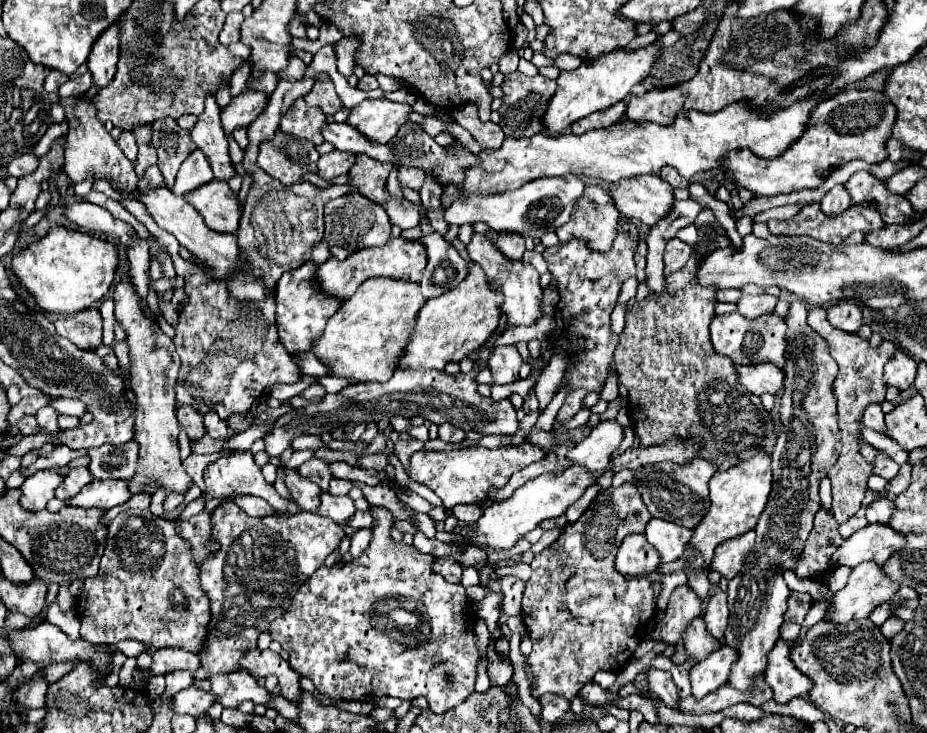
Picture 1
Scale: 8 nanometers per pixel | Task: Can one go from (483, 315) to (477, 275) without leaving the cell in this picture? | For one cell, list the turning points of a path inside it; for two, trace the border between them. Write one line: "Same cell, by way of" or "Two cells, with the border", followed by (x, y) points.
Same cell, by way of (482, 305)

